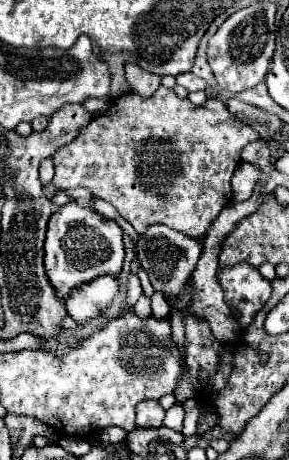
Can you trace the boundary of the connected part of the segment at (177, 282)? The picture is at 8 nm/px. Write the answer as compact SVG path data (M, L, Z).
M156 224L150 226L138 240L136 244L136 256L142 264L142 268L148 272L150 282L154 286L154 290L162 292L166 298L170 296L178 296L188 280L188 276L192 274L192 270L196 268L196 262L202 254L202 242L196 238L188 238L186 234L180 234L164 224Z

